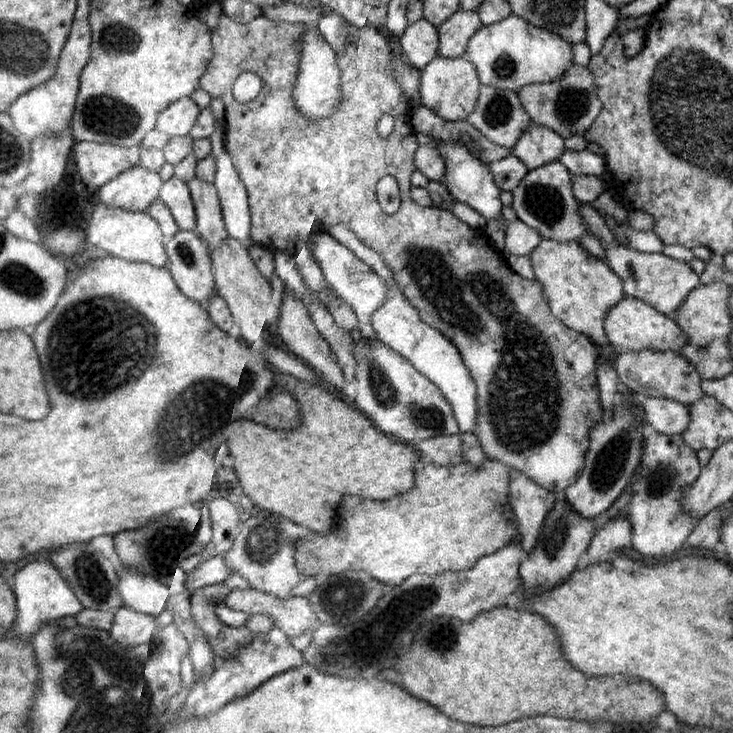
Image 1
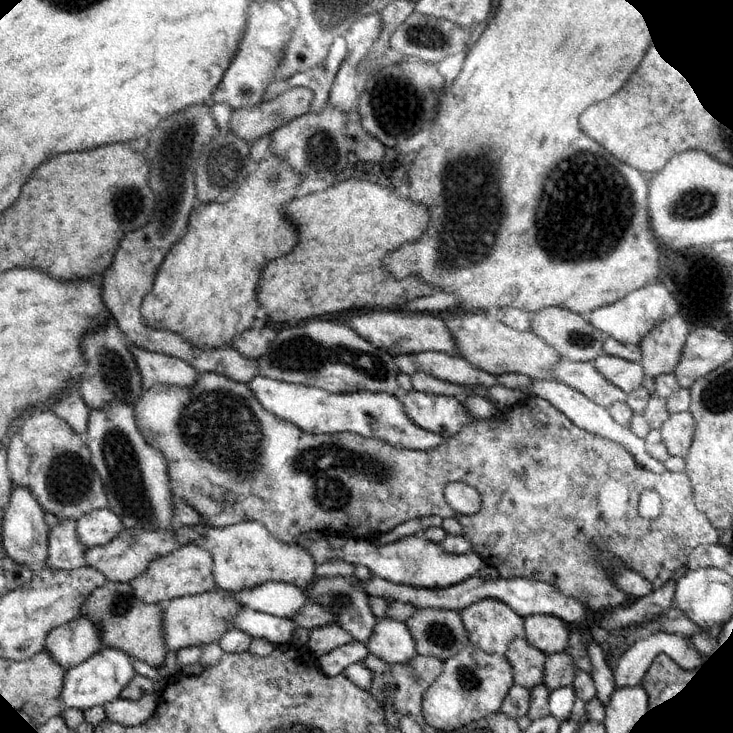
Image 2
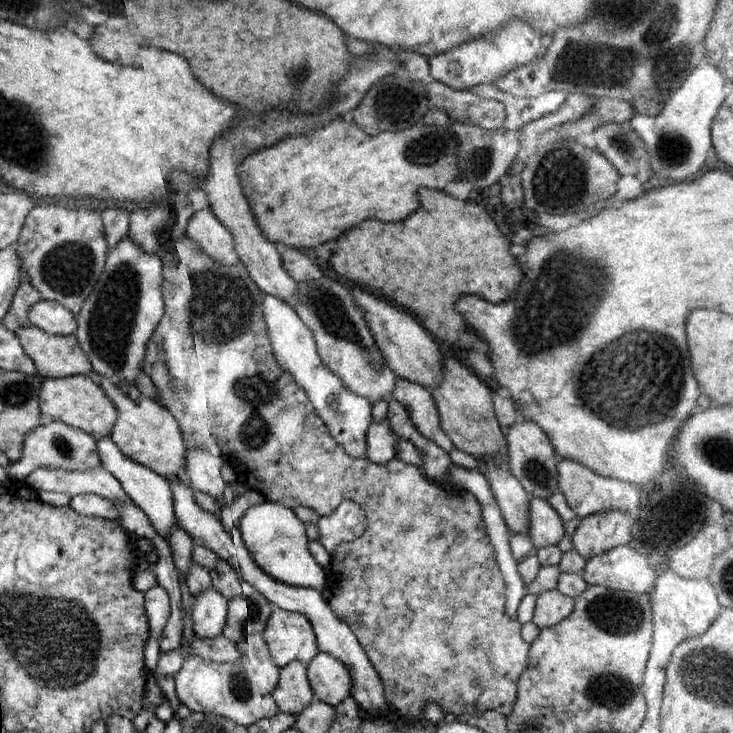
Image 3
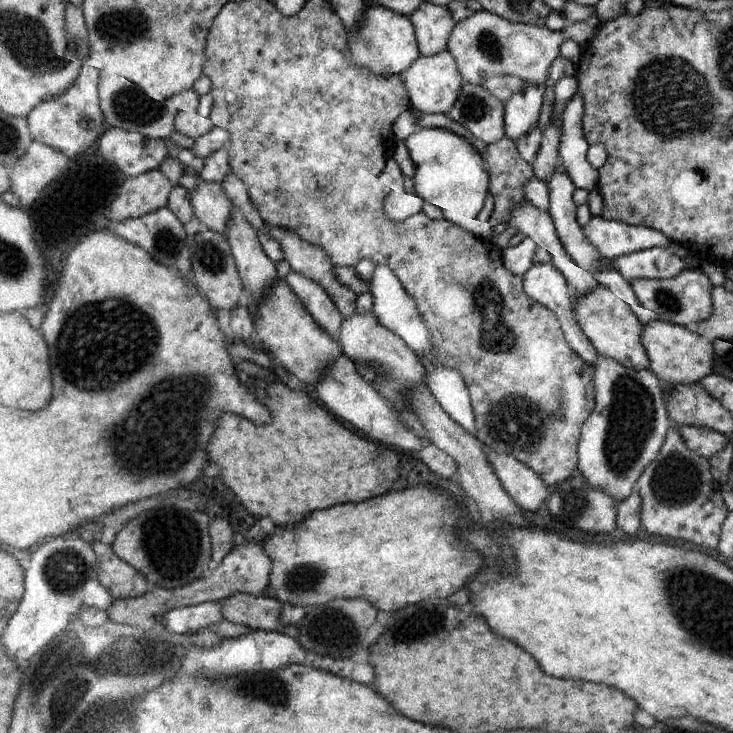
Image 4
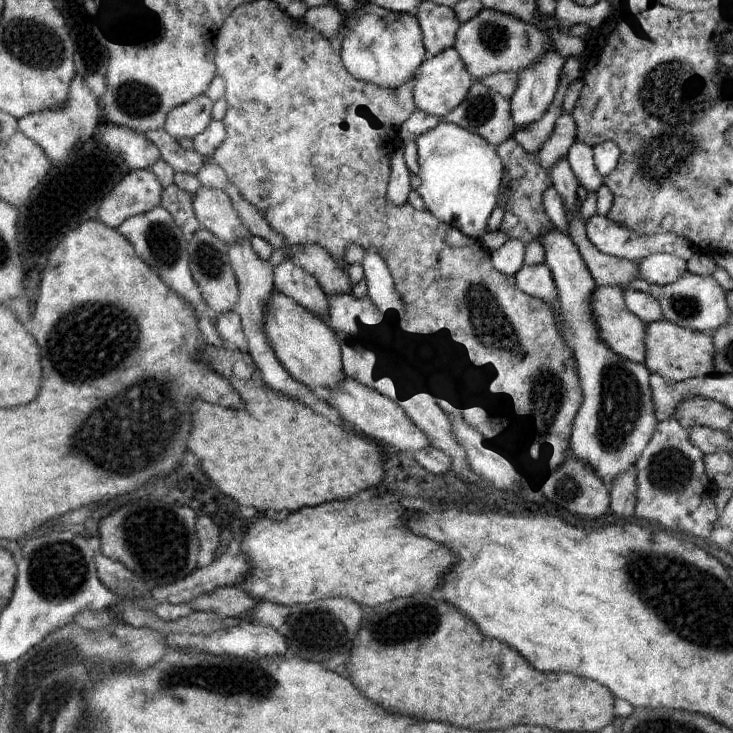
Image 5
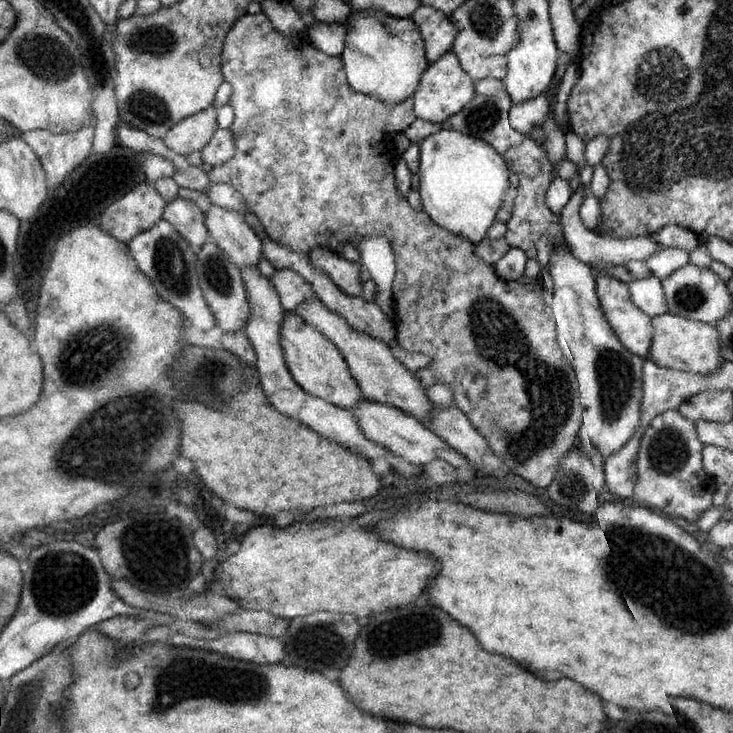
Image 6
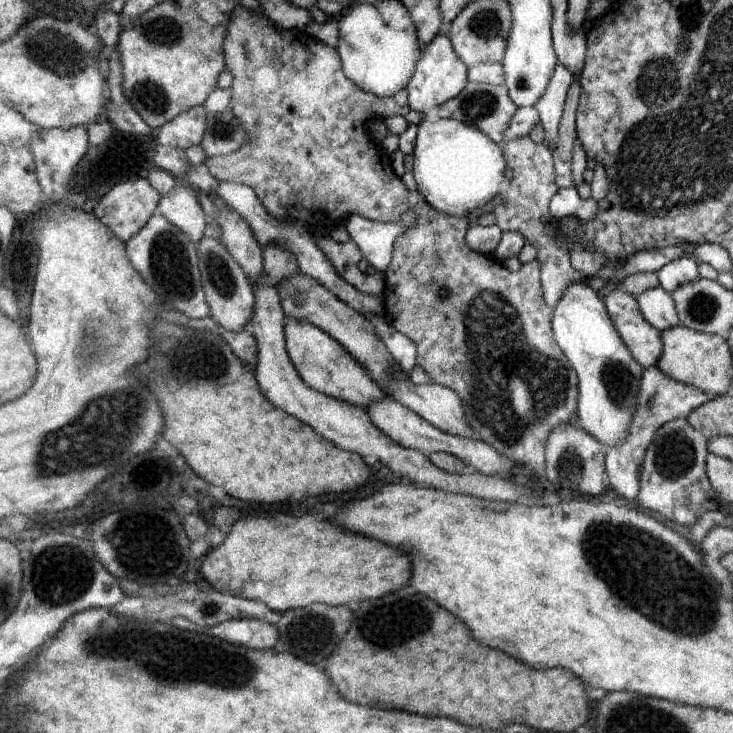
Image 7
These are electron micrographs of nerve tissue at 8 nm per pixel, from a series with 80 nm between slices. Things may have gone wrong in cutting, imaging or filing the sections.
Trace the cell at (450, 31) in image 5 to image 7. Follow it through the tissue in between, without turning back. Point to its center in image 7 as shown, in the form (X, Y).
(426, 11)

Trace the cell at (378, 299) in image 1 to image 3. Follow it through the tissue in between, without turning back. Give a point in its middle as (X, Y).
(381, 445)

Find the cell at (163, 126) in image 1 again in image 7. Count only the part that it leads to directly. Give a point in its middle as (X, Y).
(187, 131)

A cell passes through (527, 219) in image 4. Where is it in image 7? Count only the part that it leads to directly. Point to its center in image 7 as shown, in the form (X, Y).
(609, 376)

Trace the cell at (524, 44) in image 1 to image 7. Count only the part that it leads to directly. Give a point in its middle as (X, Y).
(481, 34)

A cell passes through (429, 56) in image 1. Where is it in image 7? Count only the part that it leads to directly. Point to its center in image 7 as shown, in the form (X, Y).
(380, 49)

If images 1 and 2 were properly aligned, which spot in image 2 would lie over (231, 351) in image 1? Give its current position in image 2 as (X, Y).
(482, 296)

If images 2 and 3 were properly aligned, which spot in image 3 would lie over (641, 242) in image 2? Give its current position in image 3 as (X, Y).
(653, 444)

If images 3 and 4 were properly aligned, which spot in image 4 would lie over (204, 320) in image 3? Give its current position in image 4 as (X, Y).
(535, 410)

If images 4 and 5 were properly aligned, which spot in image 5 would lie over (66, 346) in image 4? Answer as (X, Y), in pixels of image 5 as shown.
(57, 342)

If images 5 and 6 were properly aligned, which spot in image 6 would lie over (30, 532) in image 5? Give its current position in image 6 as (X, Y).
(34, 542)

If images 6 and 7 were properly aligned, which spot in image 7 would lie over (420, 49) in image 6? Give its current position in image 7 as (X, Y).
(416, 39)

